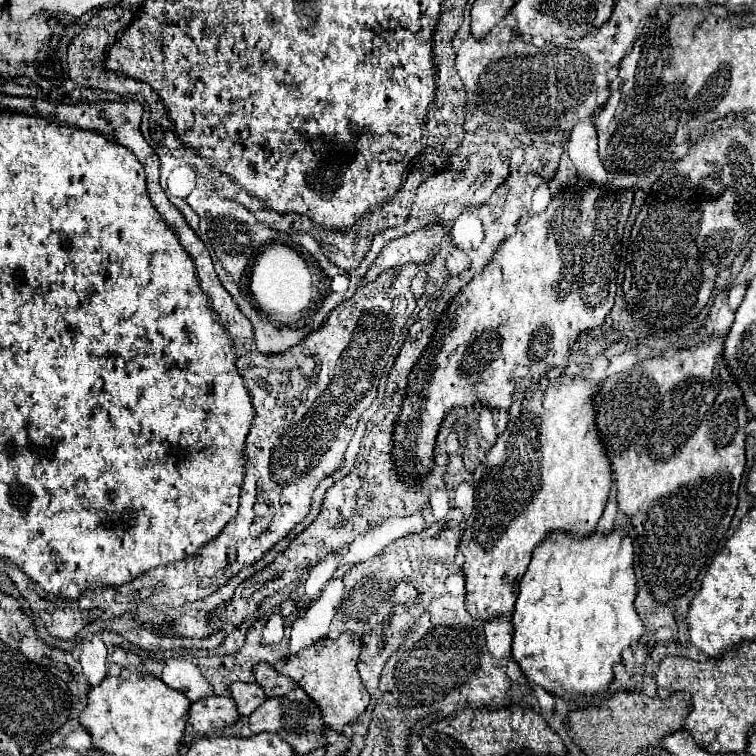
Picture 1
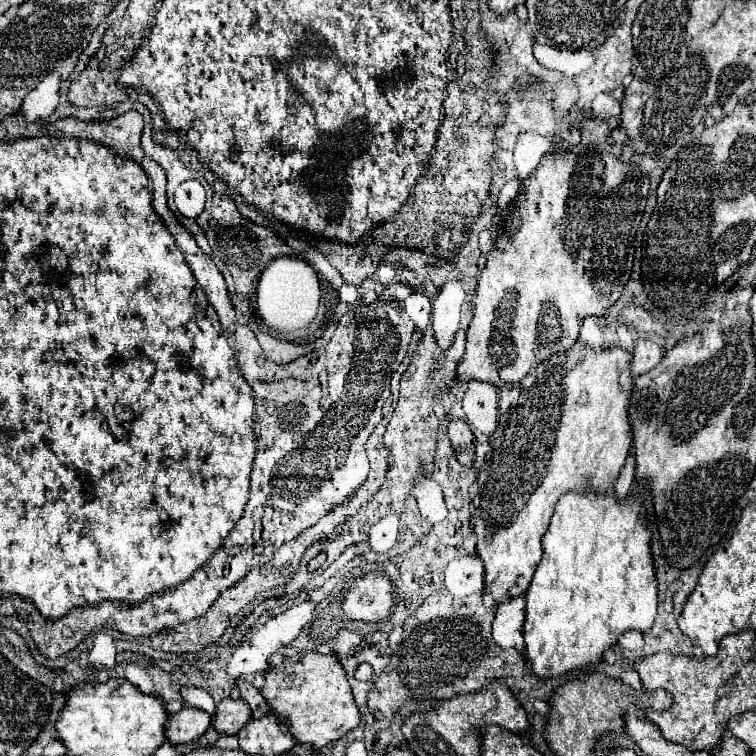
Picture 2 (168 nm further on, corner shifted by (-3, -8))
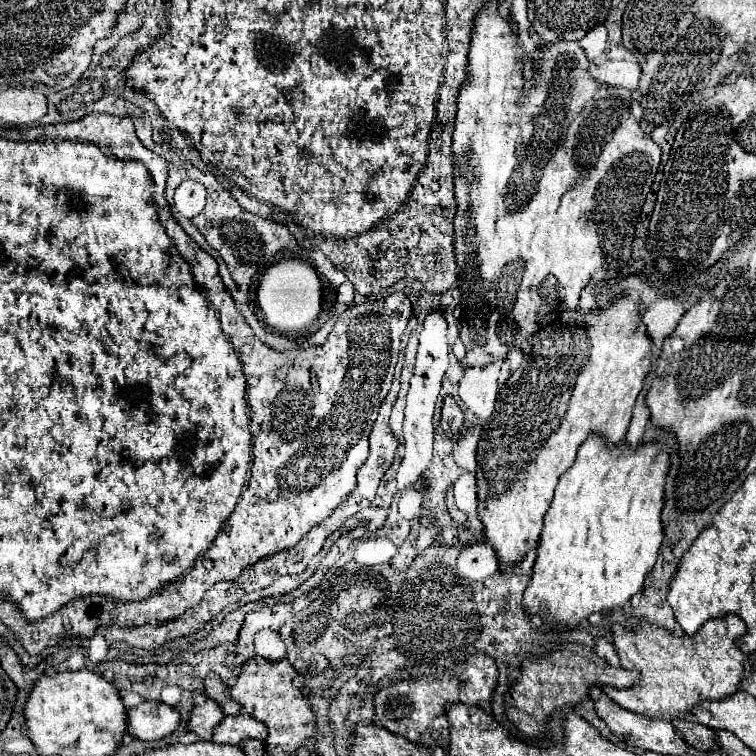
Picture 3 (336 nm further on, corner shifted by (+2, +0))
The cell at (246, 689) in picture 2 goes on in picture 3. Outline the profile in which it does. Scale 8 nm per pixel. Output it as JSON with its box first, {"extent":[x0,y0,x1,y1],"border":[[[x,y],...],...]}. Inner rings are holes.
{"extent":[203,673,241,715],"border":[[[209,673],[209,675],[205,677],[203,693],[205,693],[209,699],[217,701],[217,705],[221,707],[221,711],[223,711],[225,715],[237,715],[237,713],[241,711],[241,705],[237,705],[237,703],[231,701],[231,697],[229,697],[229,687],[227,687],[227,685],[219,679],[219,675],[215,675],[215,673]]]}

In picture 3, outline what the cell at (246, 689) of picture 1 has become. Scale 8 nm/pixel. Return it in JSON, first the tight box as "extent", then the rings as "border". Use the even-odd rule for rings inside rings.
{"extent":[187,699,225,741],"border":[[[205,699],[205,701],[199,701],[193,707],[187,729],[191,733],[195,733],[201,741],[209,741],[211,735],[213,735],[213,727],[219,725],[223,717],[225,715],[221,713],[219,705],[215,701],[211,701],[211,699]]]}

